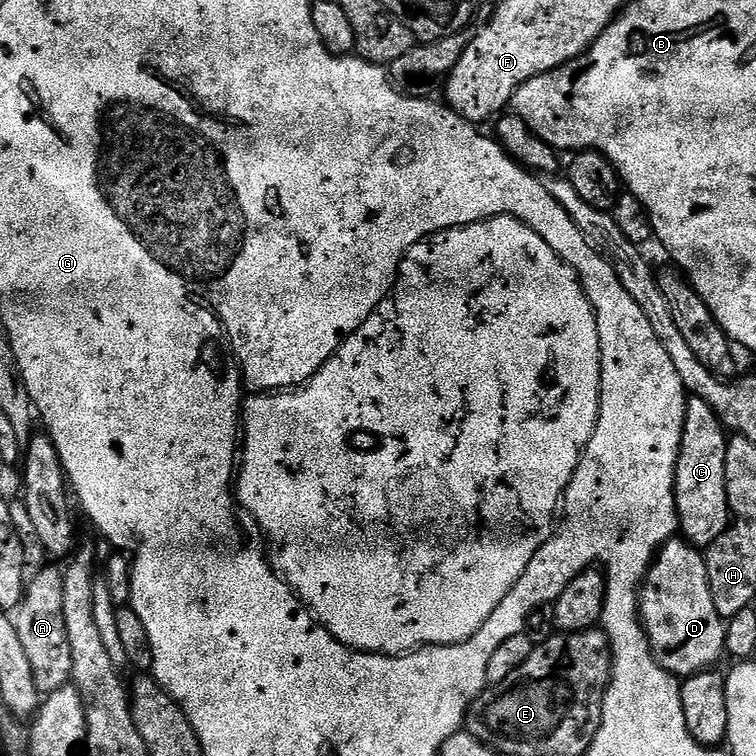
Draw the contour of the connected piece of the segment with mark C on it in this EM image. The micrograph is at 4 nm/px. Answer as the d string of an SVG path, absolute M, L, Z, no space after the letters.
M693 395L686 406L686 422L676 463L676 518L679 531L697 546L710 546L722 538L730 523L726 498L728 441L718 414L714 414L712 407L702 397Z

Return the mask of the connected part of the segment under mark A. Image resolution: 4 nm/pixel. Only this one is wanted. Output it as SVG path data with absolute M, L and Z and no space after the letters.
M44 568L24 590L24 600L15 613L18 639L30 658L30 670L34 670L34 682L41 693L47 694L64 688L72 678L72 659L70 658L70 638L66 636L66 614L62 608L64 572L56 568Z

